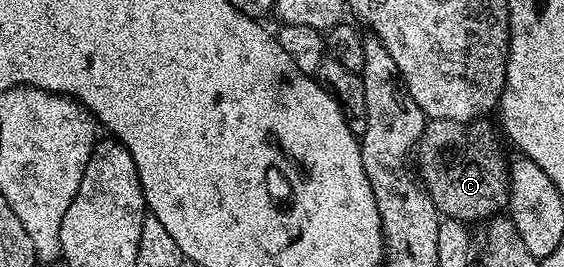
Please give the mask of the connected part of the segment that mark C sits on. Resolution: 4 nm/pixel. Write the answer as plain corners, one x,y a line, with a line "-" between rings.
434,118
425,125
414,151
414,166
424,191
445,219
483,223
507,207
510,158
504,155
505,143
493,126
484,118
471,122

